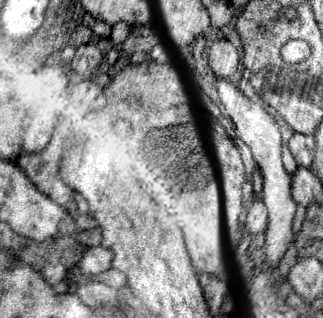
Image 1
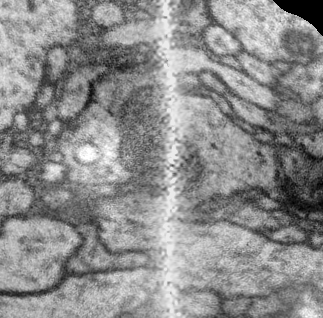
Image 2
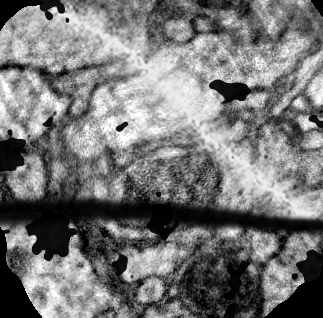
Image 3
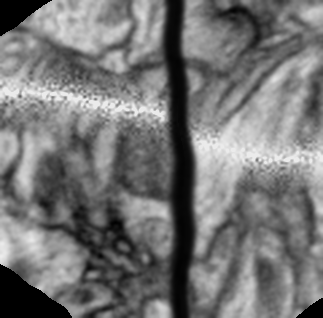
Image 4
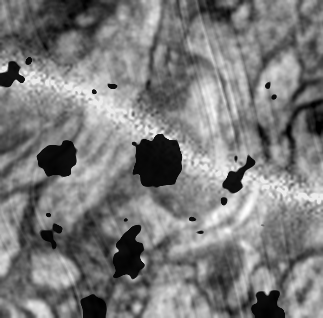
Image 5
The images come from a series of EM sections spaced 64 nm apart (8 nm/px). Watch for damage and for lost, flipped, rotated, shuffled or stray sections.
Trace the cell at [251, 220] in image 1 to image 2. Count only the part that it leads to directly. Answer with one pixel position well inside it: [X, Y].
[255, 115]

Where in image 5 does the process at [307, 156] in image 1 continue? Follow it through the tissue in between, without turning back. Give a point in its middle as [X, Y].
[279, 147]

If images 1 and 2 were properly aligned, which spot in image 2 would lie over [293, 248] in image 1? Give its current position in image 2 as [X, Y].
[311, 107]

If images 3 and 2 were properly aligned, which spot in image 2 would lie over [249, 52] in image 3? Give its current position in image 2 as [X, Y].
[280, 272]

